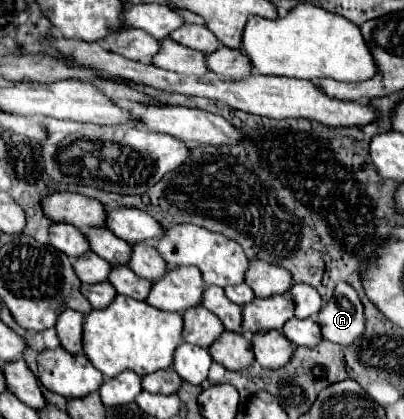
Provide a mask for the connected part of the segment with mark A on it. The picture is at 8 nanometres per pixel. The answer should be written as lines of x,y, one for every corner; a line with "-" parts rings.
345,282
337,284
333,298
321,308
317,322
325,340
351,346
353,340
359,340
365,332
363,304
357,292

